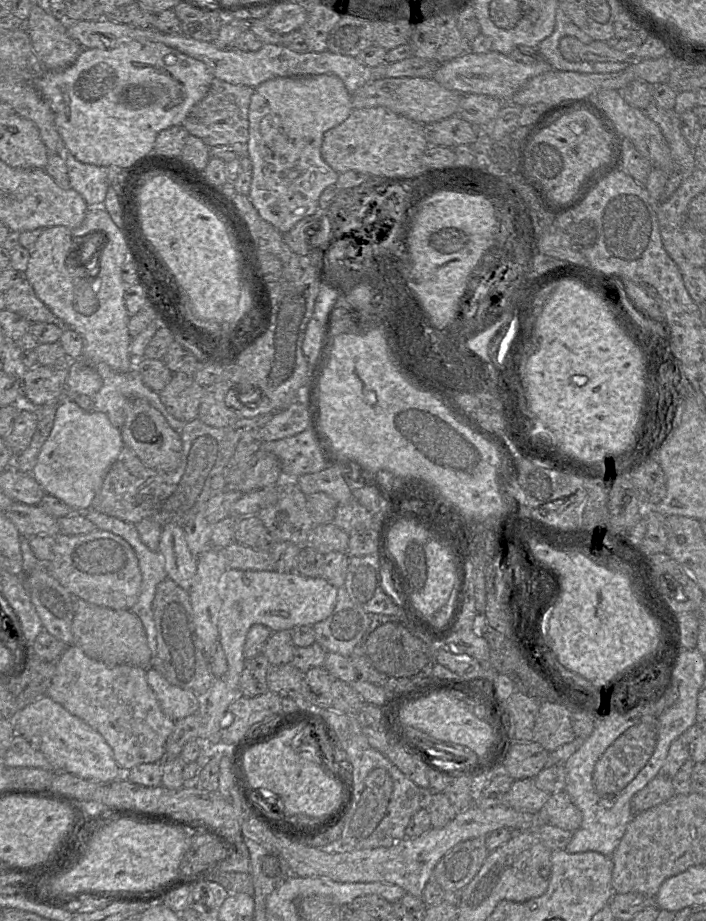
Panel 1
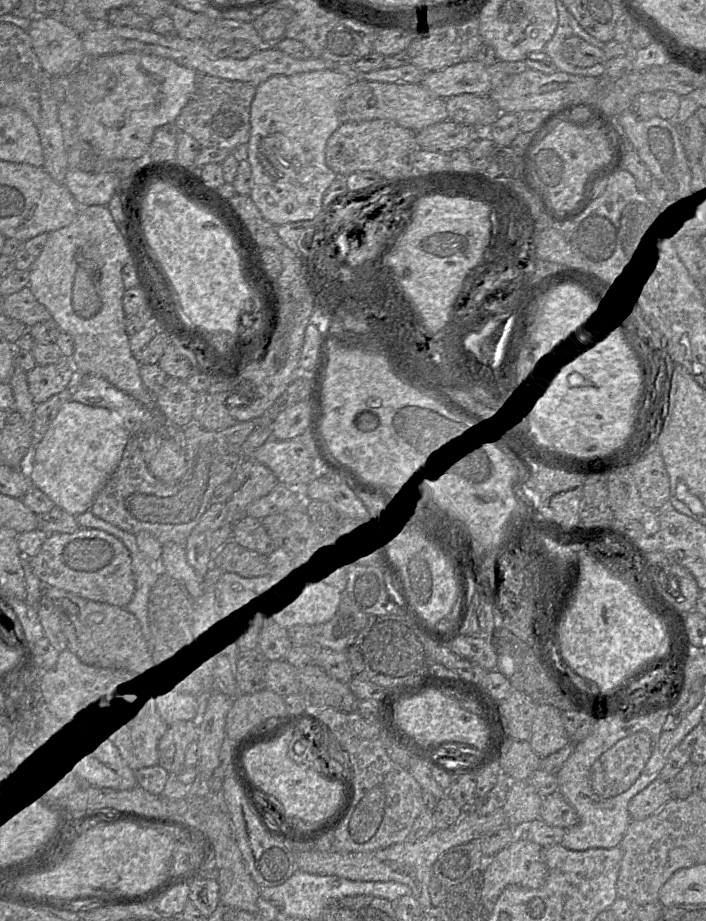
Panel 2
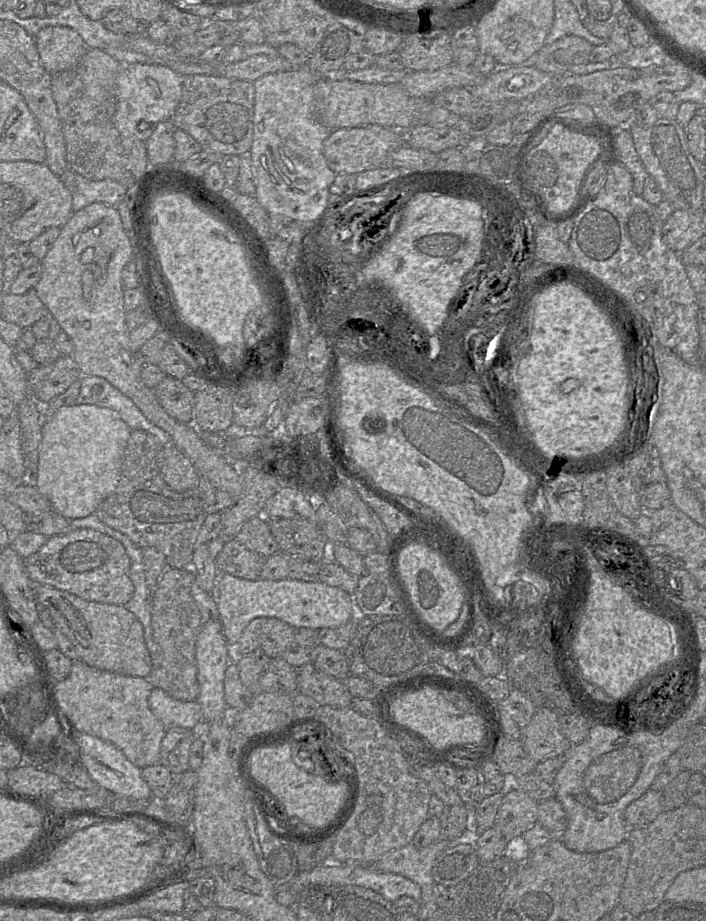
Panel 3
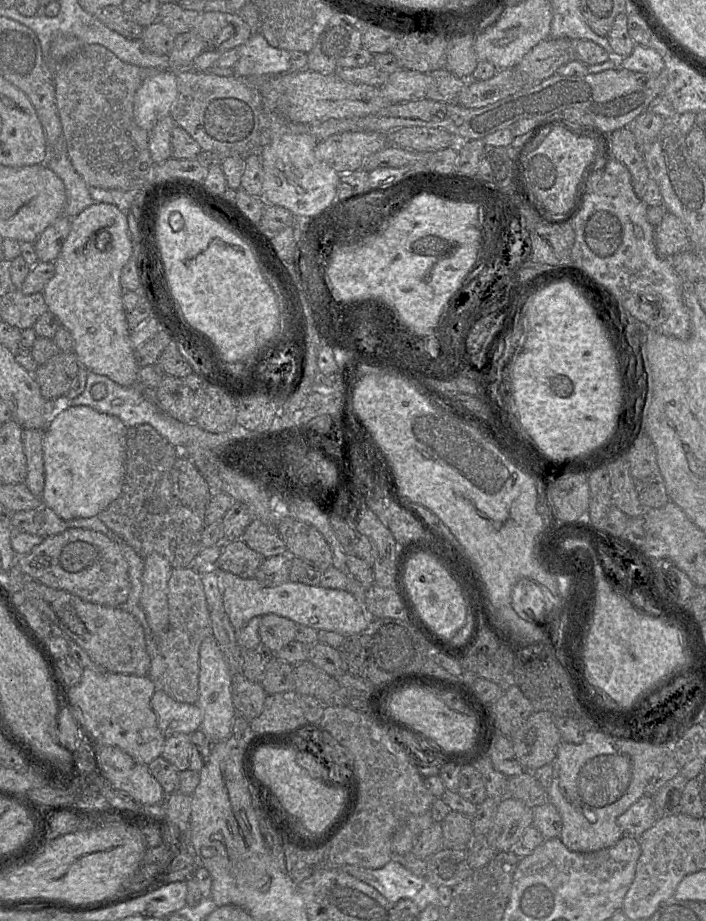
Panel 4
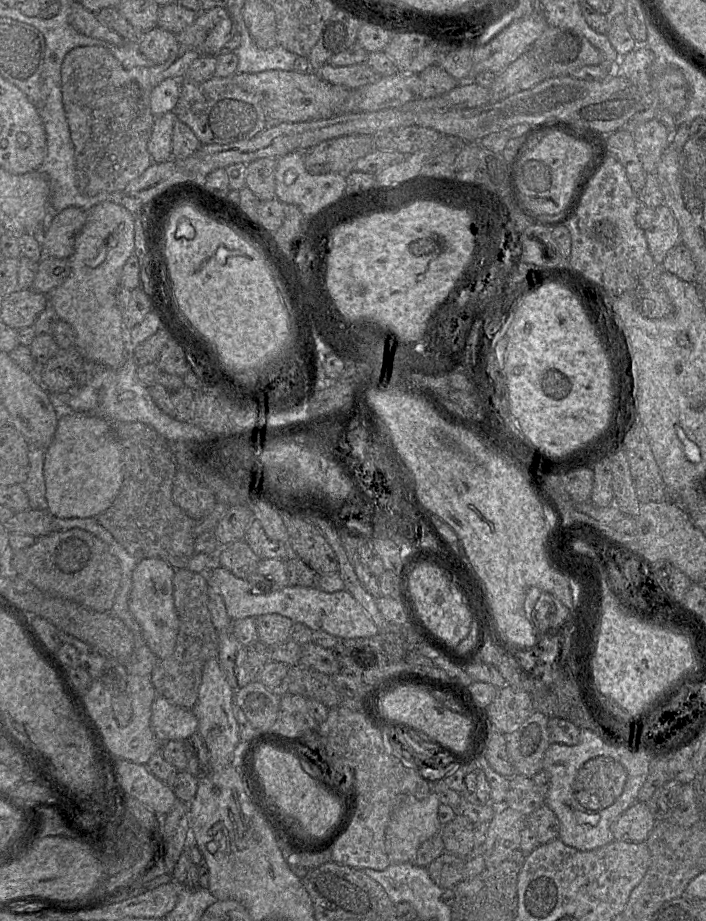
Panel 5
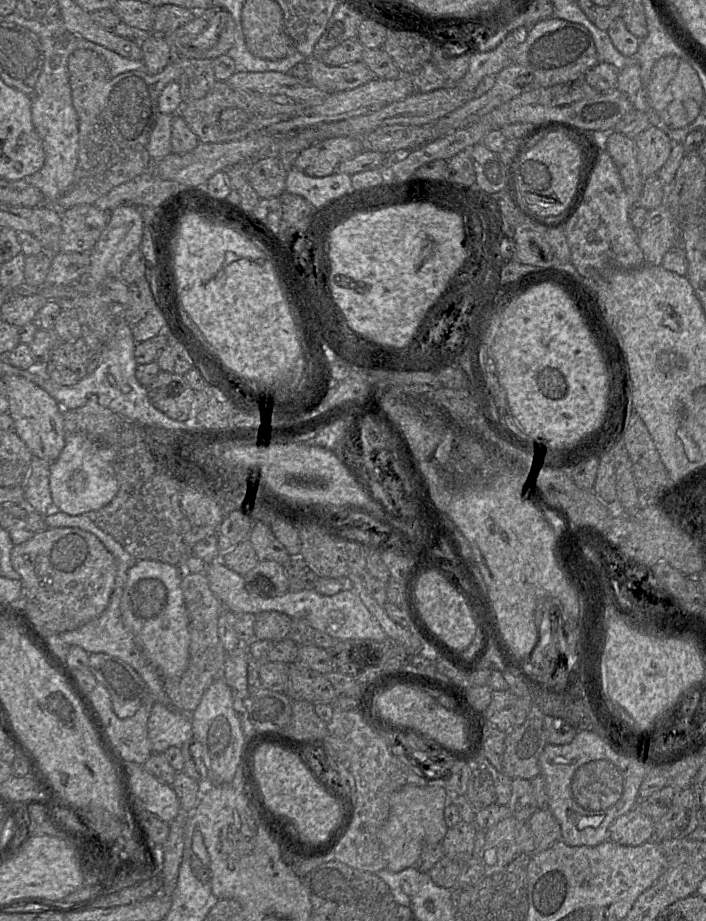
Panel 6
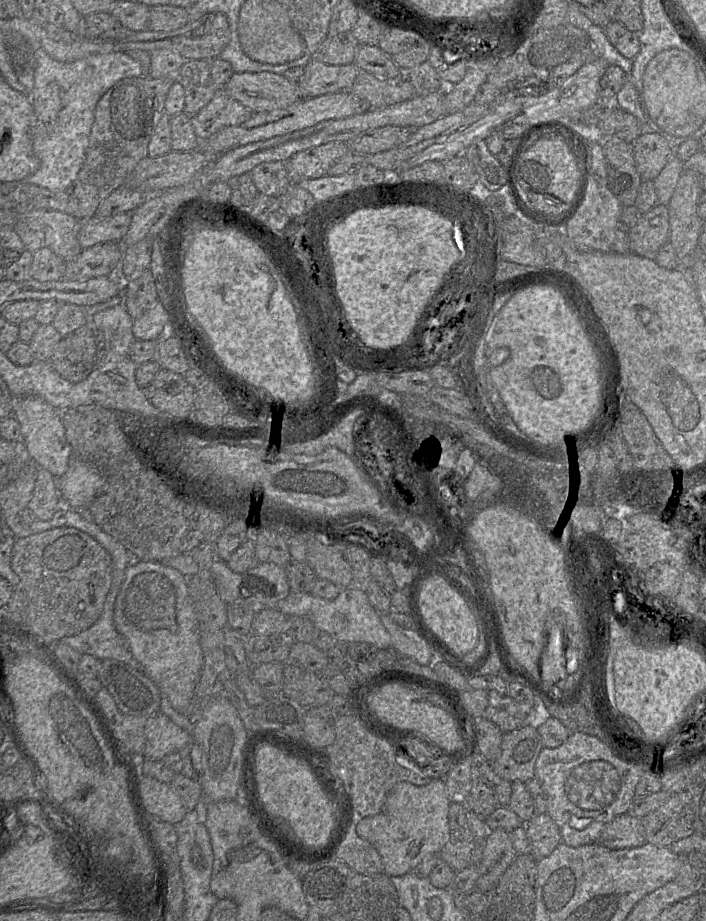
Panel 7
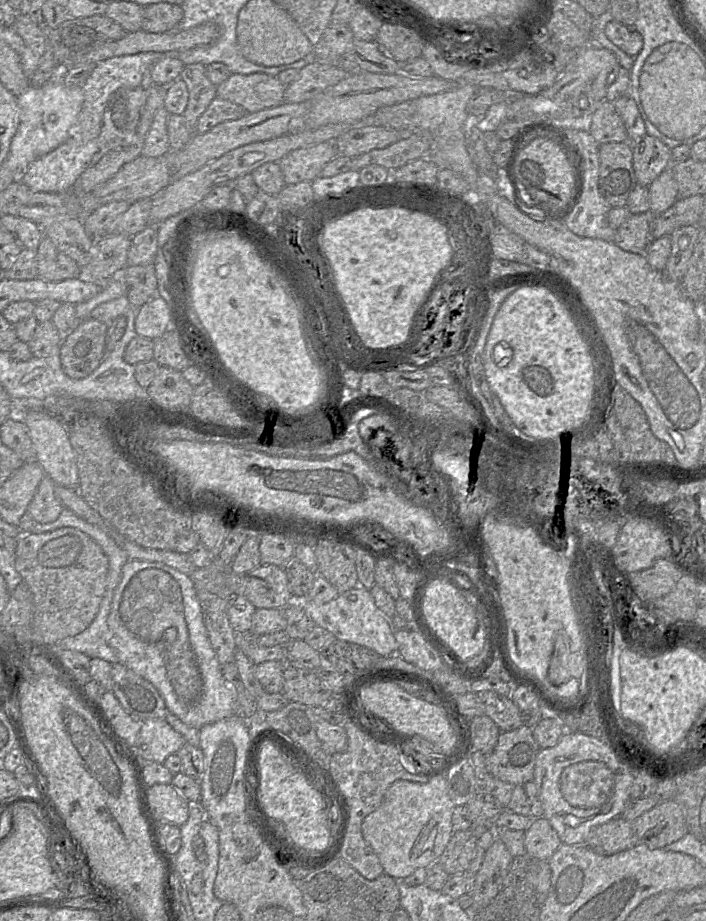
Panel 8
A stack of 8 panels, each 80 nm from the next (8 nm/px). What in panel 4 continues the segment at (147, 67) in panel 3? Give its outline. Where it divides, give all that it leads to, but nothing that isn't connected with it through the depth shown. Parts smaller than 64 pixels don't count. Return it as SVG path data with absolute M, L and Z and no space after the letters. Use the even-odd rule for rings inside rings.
M159 70L139 87L134 101L136 124L150 132L165 116L170 115L178 96L177 74L172 70Z

